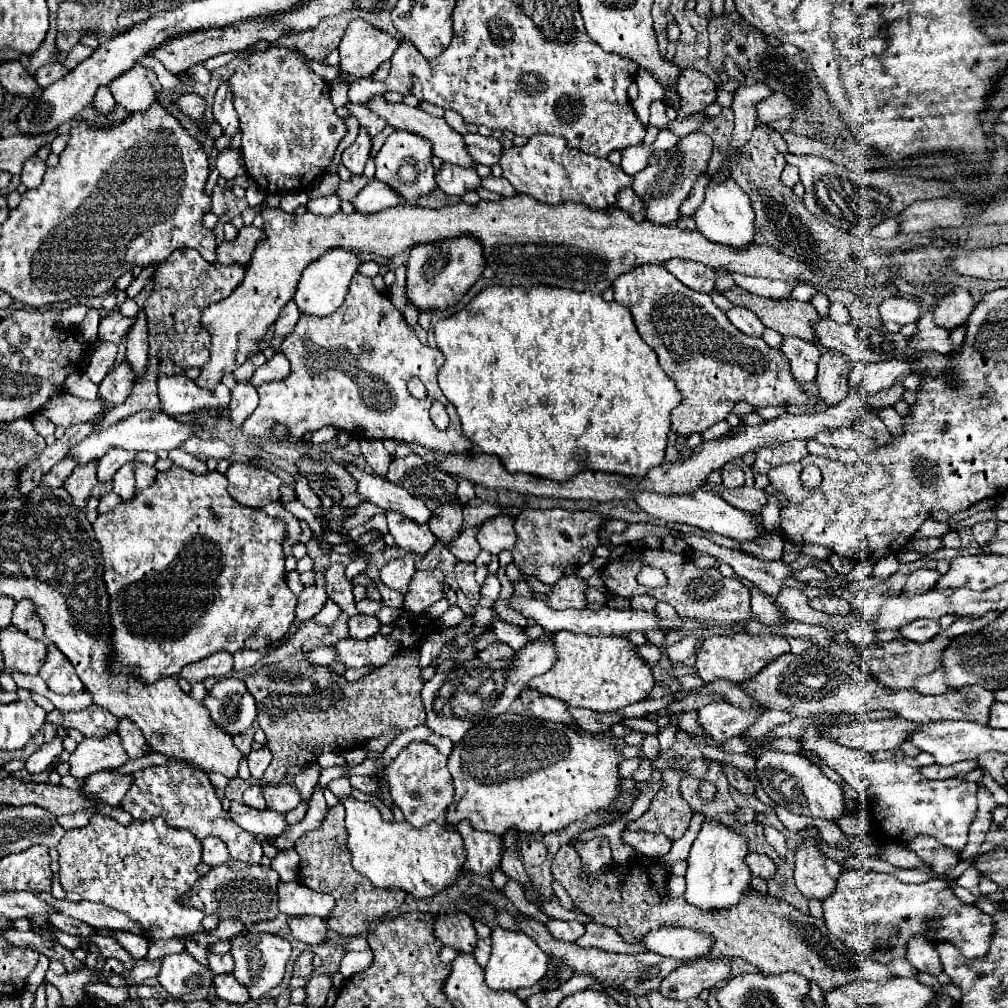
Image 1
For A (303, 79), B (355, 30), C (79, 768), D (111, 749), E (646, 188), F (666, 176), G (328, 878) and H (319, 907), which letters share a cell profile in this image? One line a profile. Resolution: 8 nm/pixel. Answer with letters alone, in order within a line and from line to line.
A
B
C D
E F
G
H

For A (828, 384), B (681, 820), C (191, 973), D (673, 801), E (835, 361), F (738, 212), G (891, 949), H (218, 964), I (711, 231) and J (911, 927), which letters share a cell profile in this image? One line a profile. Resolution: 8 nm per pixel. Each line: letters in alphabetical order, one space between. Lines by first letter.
A E
B D
C
F I
G J
H

